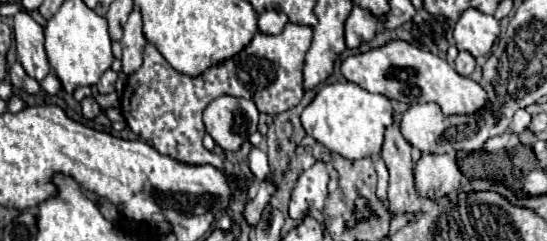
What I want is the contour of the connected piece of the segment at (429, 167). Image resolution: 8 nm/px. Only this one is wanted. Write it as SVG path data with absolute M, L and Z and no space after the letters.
M422 155L416 161L414 183L424 199L440 199L460 187L462 173L448 155Z

